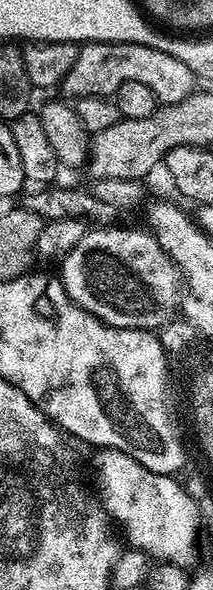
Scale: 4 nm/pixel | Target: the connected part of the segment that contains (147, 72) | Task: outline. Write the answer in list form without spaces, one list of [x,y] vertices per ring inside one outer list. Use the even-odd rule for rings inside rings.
[[[86,42],[78,49],[76,66],[68,72],[60,85],[63,97],[79,100],[93,96],[113,97],[124,82],[144,82],[152,94],[156,94],[159,105],[179,104],[196,91],[196,77],[192,69],[184,66],[180,58],[164,54],[152,46],[139,44],[113,44],[112,42]]]

